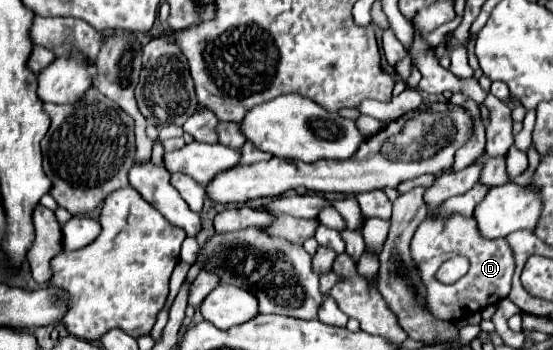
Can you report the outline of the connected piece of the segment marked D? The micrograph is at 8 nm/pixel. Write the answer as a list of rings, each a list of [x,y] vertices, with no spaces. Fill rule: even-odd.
[[[428,214],[424,222],[418,226],[412,244],[412,258],[420,268],[420,274],[426,282],[428,292],[428,308],[434,316],[442,320],[462,320],[474,312],[484,310],[488,304],[496,304],[504,300],[510,292],[510,280],[514,274],[514,254],[506,238],[486,240],[478,232],[478,224],[474,218],[466,218],[462,214],[438,216]],[[452,256],[466,256],[470,260],[470,270],[454,284],[442,284],[434,278],[440,264],[450,260]]]

